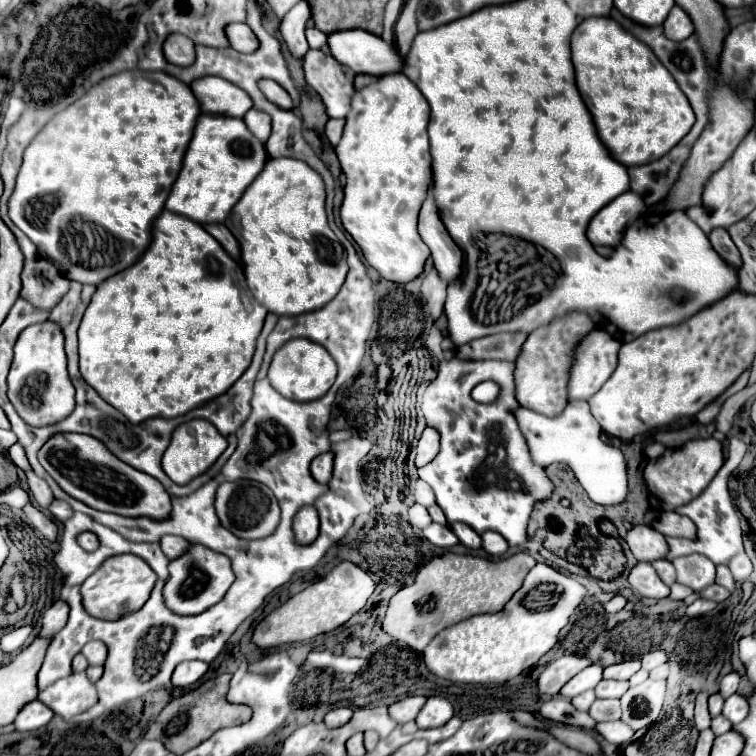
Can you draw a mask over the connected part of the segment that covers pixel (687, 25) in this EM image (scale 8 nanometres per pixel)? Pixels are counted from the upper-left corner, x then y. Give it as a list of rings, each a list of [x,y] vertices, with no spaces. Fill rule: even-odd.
[[[674,7],[664,21],[664,35],[672,41],[684,41],[694,33],[694,23],[682,7]]]

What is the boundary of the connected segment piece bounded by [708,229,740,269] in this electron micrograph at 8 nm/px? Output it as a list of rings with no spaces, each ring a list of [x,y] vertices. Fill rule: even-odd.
[[[714,229],[714,231],[708,235],[708,239],[710,239],[714,251],[716,251],[728,265],[732,265],[732,267],[736,267],[736,269],[740,267],[740,253],[738,253],[738,249],[736,249],[736,245],[734,245],[734,241],[730,239],[730,235],[728,235],[726,229]]]

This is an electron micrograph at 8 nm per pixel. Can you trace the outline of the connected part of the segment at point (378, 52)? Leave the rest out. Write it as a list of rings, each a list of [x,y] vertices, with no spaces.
[[[362,29],[336,31],[328,35],[328,45],[336,61],[350,67],[354,73],[382,77],[404,69],[404,59],[396,45]]]

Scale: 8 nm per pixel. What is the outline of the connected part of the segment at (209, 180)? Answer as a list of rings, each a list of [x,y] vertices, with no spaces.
[[[200,115],[188,145],[182,171],[168,195],[166,209],[196,223],[224,223],[246,187],[258,177],[266,163],[264,145],[248,131],[242,119],[222,115]]]

